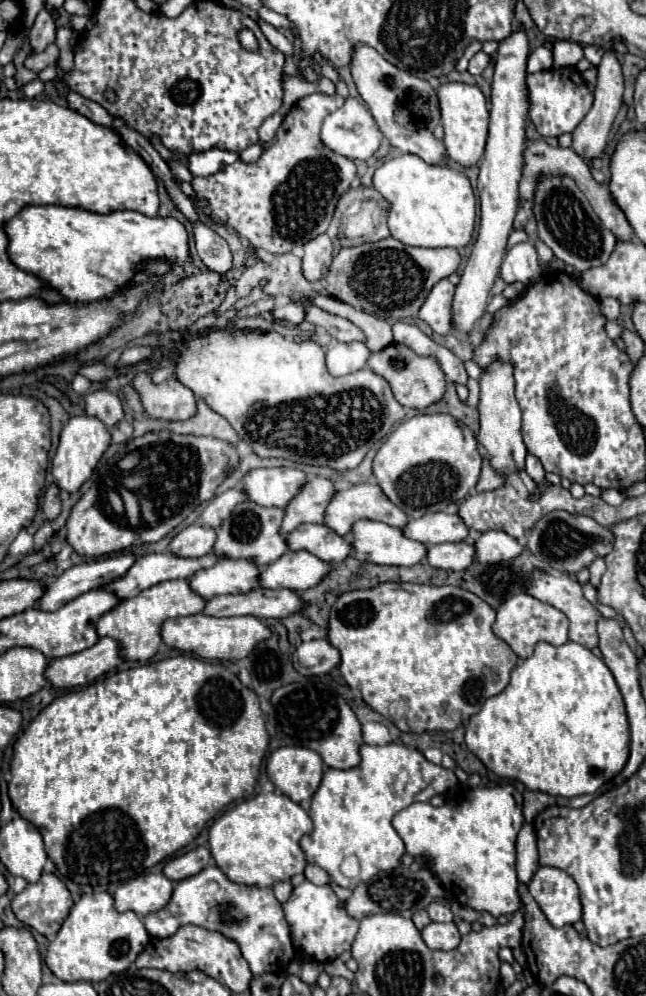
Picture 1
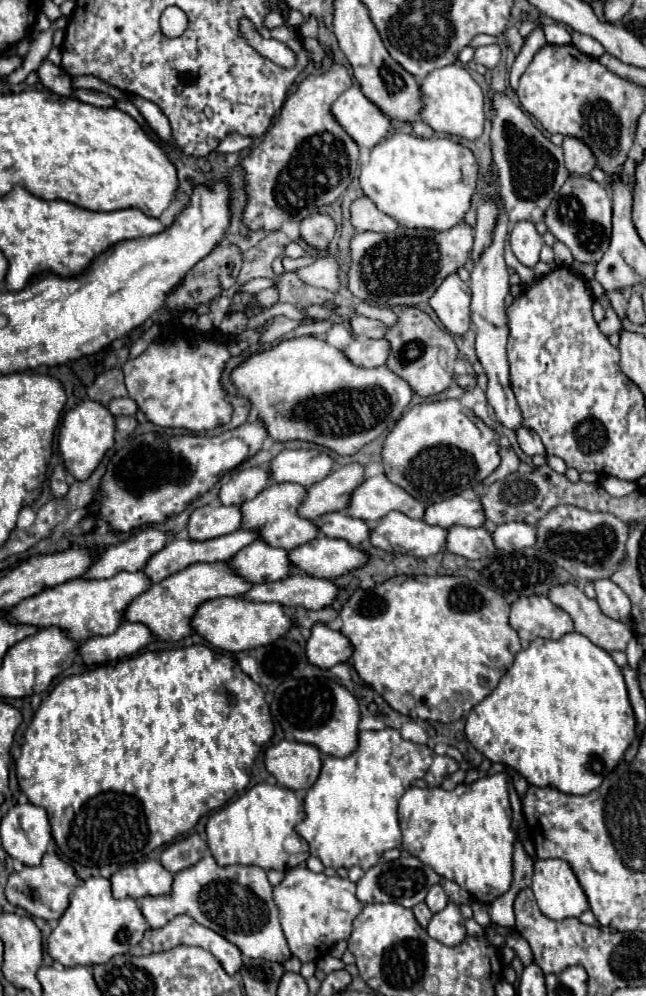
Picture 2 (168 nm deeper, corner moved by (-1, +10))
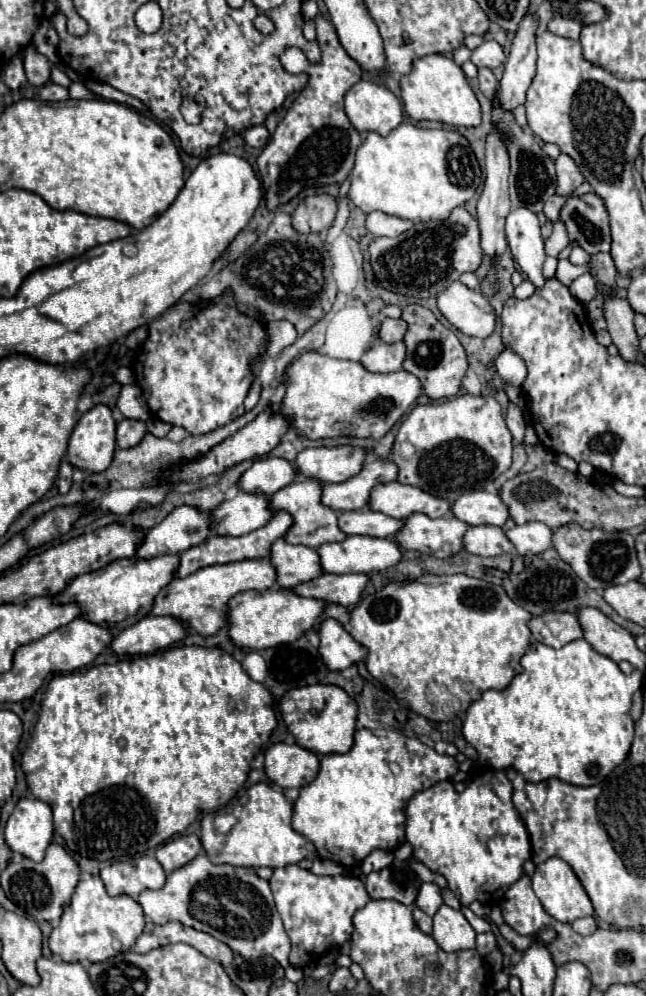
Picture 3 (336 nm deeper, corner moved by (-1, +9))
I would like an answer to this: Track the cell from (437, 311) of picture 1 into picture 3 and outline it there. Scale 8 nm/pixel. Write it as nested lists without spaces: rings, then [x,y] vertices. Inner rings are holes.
[[[453,282],[437,298],[437,304],[443,316],[469,336],[487,338],[495,330],[497,314],[489,300],[481,292],[471,290],[461,282]]]

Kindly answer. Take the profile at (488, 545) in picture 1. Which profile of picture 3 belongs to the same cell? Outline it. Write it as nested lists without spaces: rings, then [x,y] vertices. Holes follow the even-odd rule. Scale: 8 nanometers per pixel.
[[[527,522],[523,526],[513,526],[505,534],[513,542],[517,554],[523,556],[543,554],[545,550],[551,548],[553,538],[553,530],[543,522]]]

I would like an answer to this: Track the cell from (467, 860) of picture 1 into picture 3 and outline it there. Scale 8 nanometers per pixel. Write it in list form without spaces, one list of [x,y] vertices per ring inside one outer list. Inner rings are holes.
[[[491,774],[479,776],[467,784],[463,792],[457,792],[449,780],[431,786],[411,798],[407,804],[407,842],[413,846],[413,860],[423,862],[431,872],[443,874],[453,894],[461,904],[469,906],[473,900],[481,904],[497,904],[503,900],[503,890],[523,876],[523,864],[531,858],[531,844],[527,828],[513,808],[509,798],[501,798]]]

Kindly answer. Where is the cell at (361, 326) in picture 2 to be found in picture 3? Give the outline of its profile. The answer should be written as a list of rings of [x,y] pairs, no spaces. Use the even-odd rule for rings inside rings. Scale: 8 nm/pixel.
[[[383,318],[383,322],[381,322],[381,330],[379,330],[379,338],[381,338],[383,342],[393,344],[393,342],[403,340],[405,332],[407,332],[407,322],[405,322],[405,320],[401,320],[401,318],[399,318],[399,320]]]

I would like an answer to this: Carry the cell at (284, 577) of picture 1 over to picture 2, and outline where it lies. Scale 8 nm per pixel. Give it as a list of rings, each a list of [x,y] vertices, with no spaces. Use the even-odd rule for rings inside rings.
[[[321,535],[291,549],[287,559],[293,569],[305,571],[311,577],[335,579],[355,569],[355,565],[363,565],[363,551],[347,545],[347,541]]]

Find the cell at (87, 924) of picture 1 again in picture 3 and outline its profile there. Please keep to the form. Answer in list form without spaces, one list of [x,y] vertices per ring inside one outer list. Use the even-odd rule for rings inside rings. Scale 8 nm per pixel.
[[[85,876],[79,880],[73,900],[61,916],[57,928],[49,936],[49,948],[65,962],[103,962],[119,952],[131,950],[145,926],[143,908],[131,896],[109,896],[99,876]]]

